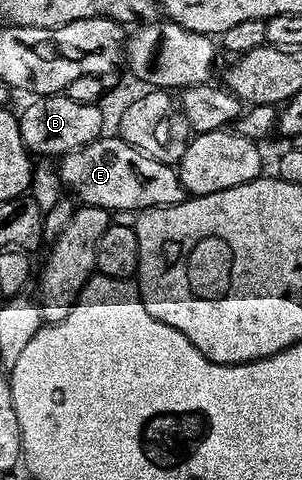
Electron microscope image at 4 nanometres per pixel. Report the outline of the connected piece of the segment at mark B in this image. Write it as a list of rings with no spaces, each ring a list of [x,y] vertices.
[[[65,93],[44,95],[30,100],[32,103],[18,116],[21,141],[32,156],[55,155],[62,157],[70,151],[88,147],[104,134],[103,111],[99,103],[73,101]]]

